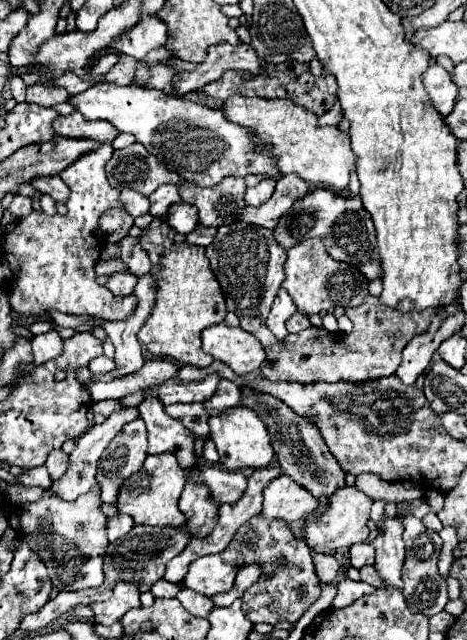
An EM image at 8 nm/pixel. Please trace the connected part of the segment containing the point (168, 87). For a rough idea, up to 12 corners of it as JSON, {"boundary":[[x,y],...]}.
{"boundary":[[154,65],[146,89],[180,97],[174,89],[176,75],[166,65]]}

